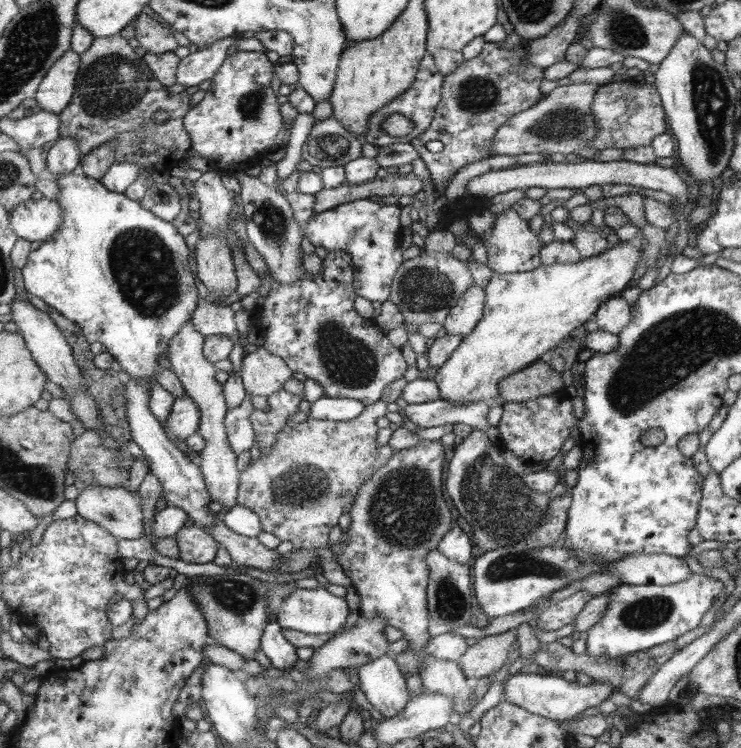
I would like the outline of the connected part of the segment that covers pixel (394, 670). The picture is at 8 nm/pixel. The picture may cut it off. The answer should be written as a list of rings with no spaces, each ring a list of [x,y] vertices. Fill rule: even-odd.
[[[386,653],[358,667],[357,674],[360,681],[356,684],[357,688],[364,692],[368,702],[384,718],[401,713],[409,704],[411,696],[405,675],[392,653]]]

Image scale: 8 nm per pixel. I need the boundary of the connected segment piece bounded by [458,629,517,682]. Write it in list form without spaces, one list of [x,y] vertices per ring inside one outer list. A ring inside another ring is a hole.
[[[513,629],[478,639],[458,659],[461,670],[471,682],[495,674],[508,662],[515,642],[517,637]]]

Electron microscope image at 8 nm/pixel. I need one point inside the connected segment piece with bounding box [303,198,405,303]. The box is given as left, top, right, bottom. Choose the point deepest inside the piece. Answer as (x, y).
(366, 230)

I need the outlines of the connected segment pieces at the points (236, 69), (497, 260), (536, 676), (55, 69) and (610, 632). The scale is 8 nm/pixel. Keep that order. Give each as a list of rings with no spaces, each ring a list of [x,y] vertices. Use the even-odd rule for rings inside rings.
[[[235,51],[212,78],[202,102],[191,107],[184,118],[192,140],[192,152],[206,158],[220,174],[232,174],[256,163],[260,154],[272,150],[278,133],[286,127],[271,82],[275,64],[262,51]]]
[[[511,208],[497,214],[494,226],[488,232],[487,244],[485,245],[488,261],[487,265],[498,274],[530,272],[541,265],[541,250],[546,246],[540,242],[528,225],[517,212]]]
[[[544,672],[539,673],[516,673],[514,676],[509,676],[504,682],[504,691],[502,699],[511,703],[515,703],[518,706],[525,707],[526,710],[533,712],[534,714],[542,715],[543,717],[554,719],[555,721],[565,721],[568,719],[573,719],[576,714],[580,714],[586,710],[586,708],[592,708],[592,706],[598,706],[601,702],[604,702],[613,691],[618,691],[613,689],[608,685],[608,683],[602,683],[600,681],[594,681],[589,686],[582,686],[576,680],[575,682],[568,682],[563,677],[548,675]]]
[[[71,49],[49,70],[35,96],[42,111],[59,116],[70,105],[81,66],[81,56]]]
[[[692,574],[686,581],[658,587],[654,584],[630,586],[620,584],[608,593],[608,607],[601,622],[587,632],[587,653],[594,658],[622,658],[655,646],[675,641],[689,630],[694,630],[724,590],[720,580],[702,574]]]

